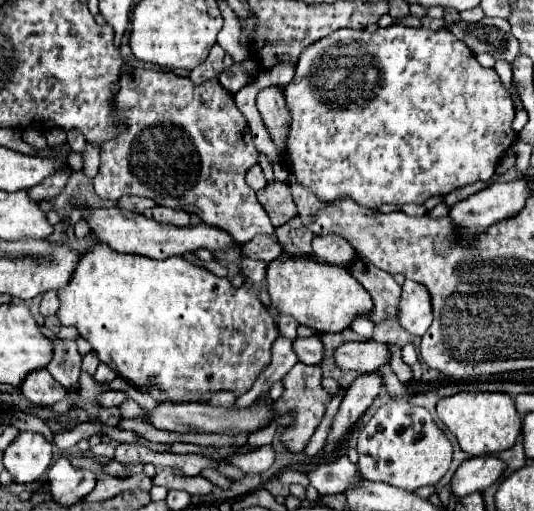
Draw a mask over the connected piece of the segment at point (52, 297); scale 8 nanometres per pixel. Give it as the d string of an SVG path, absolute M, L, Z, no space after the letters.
M47 292L41 300L41 314L43 316L51 316L51 314L57 314L57 308L59 308L59 296L57 292Z

